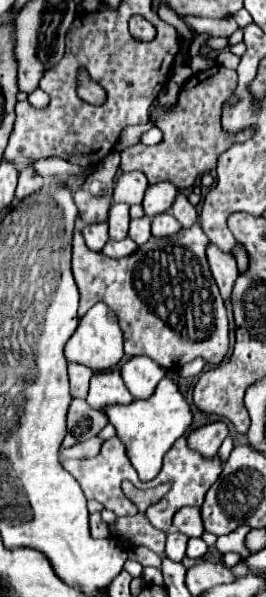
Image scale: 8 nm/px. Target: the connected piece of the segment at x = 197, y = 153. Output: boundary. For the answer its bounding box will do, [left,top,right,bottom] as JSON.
[122,64,236,190]

